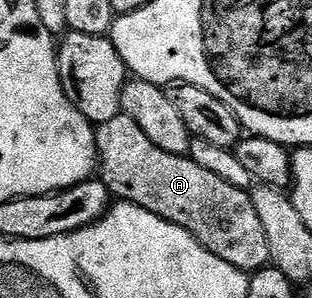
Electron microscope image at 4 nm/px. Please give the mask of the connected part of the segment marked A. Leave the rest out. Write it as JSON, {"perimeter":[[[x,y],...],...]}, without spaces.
{"perimeter":[[[121,114],[110,118],[110,122],[95,125],[95,129],[98,179],[108,187],[109,197],[126,204],[142,206],[142,210],[150,210],[150,214],[158,214],[158,218],[186,230],[206,250],[210,250],[214,258],[230,262],[230,266],[240,272],[251,274],[259,268],[269,267],[272,255],[266,242],[266,230],[262,230],[262,222],[254,211],[252,197],[245,189],[230,186],[230,182],[218,178],[218,174],[198,166],[191,155],[166,154],[166,150],[154,146],[154,142],[146,138],[146,133],[138,127],[134,118]]]}

